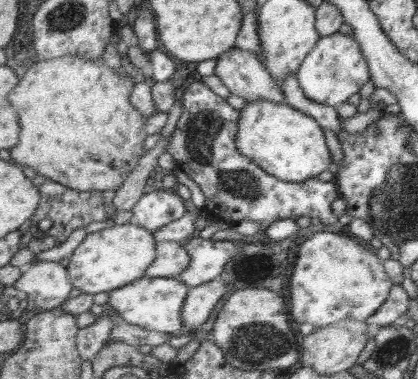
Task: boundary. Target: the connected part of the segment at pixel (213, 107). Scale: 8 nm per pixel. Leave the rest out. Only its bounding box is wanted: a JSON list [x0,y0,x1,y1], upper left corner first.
[165,81,342,232]

